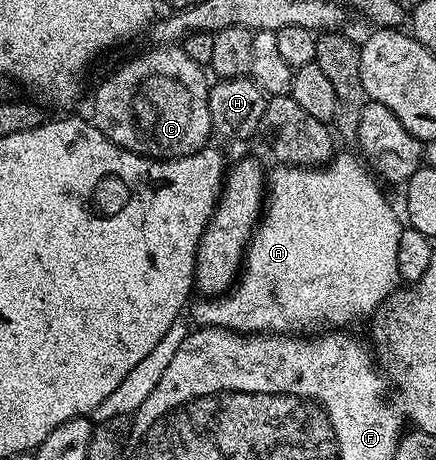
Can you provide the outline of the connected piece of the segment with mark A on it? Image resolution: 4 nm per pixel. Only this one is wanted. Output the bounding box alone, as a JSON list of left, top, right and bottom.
[194,153,403,336]

